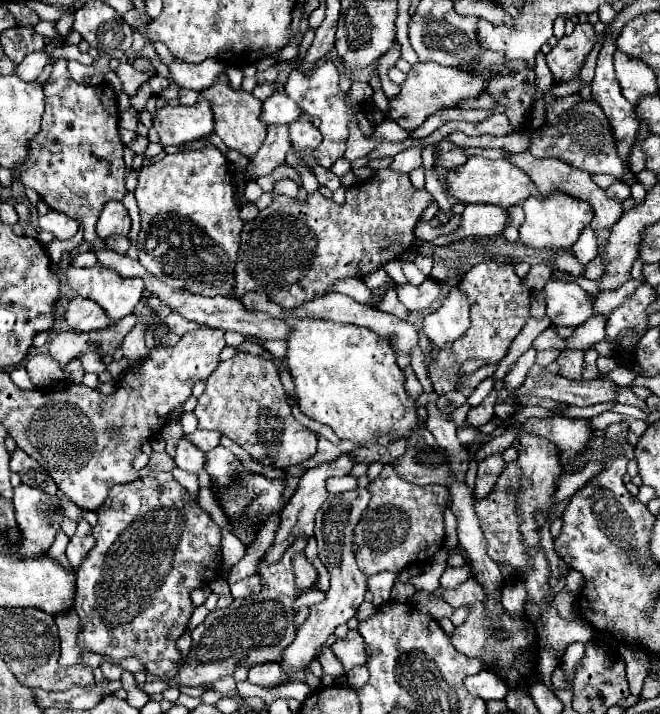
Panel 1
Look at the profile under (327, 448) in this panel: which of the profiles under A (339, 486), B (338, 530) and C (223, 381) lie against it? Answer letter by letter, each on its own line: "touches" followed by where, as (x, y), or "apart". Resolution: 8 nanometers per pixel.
A: apart
B: apart
C: touches (315, 452)

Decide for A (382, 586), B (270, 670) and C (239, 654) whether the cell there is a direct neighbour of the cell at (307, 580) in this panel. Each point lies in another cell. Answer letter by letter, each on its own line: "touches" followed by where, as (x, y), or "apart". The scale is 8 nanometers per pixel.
A: apart
B: apart
C: touches (293, 570)

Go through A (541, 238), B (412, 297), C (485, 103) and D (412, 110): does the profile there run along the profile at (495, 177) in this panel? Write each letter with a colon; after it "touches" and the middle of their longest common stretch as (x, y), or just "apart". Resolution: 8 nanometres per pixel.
A: touches (531, 196)
B: apart
C: apart
D: apart

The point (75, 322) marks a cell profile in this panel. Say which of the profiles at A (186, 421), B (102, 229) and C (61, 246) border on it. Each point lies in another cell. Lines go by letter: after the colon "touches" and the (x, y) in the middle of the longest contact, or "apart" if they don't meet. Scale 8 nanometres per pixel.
A: apart
B: apart
C: apart

